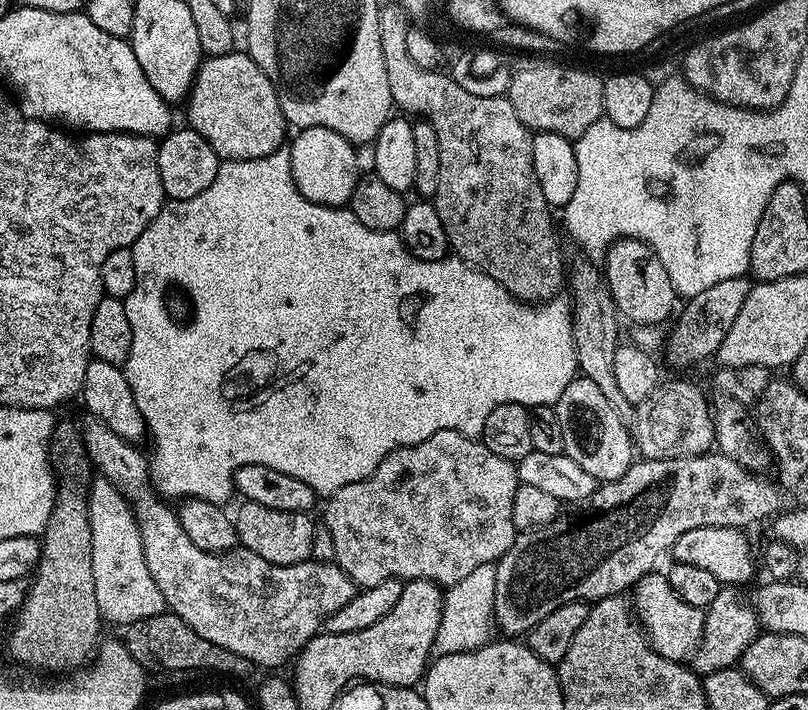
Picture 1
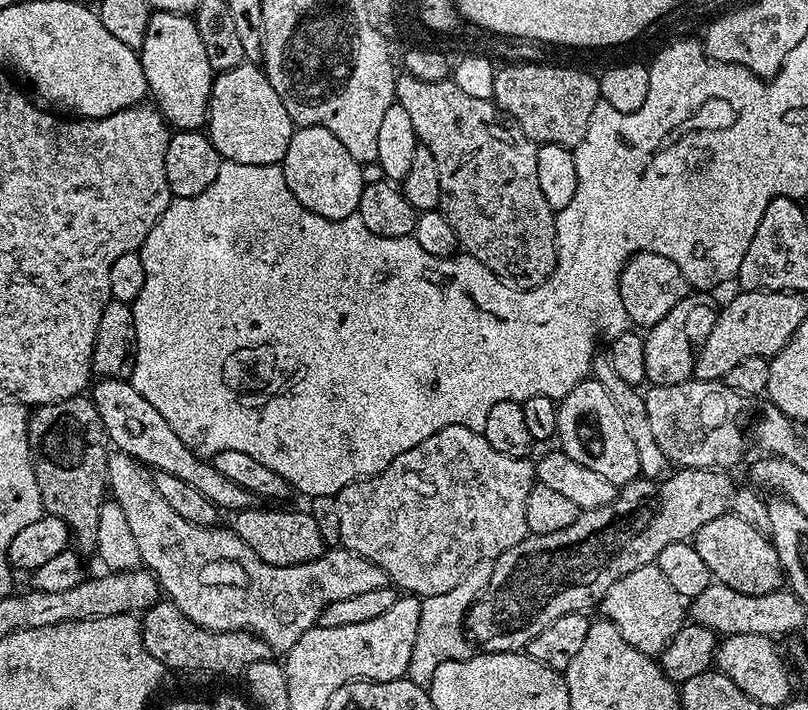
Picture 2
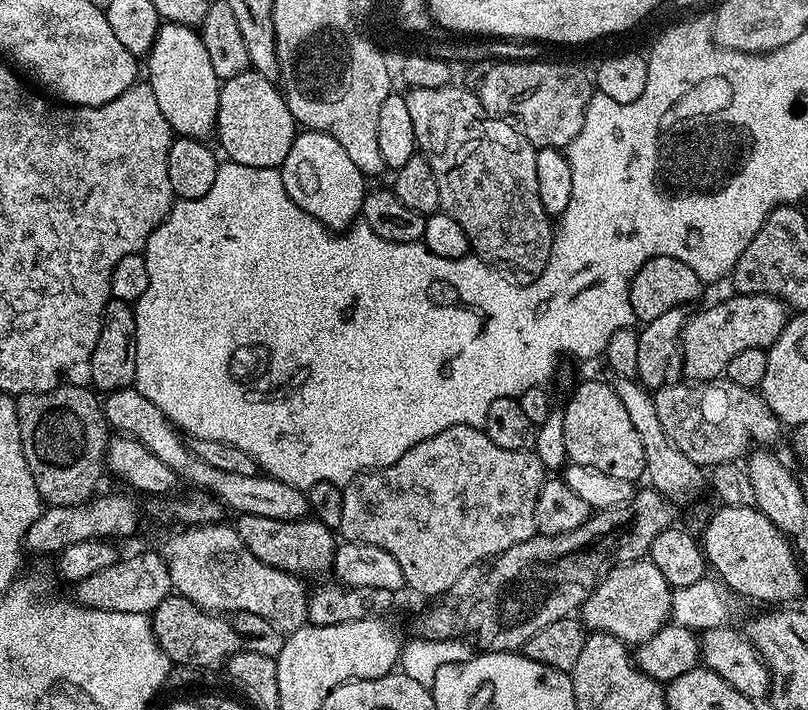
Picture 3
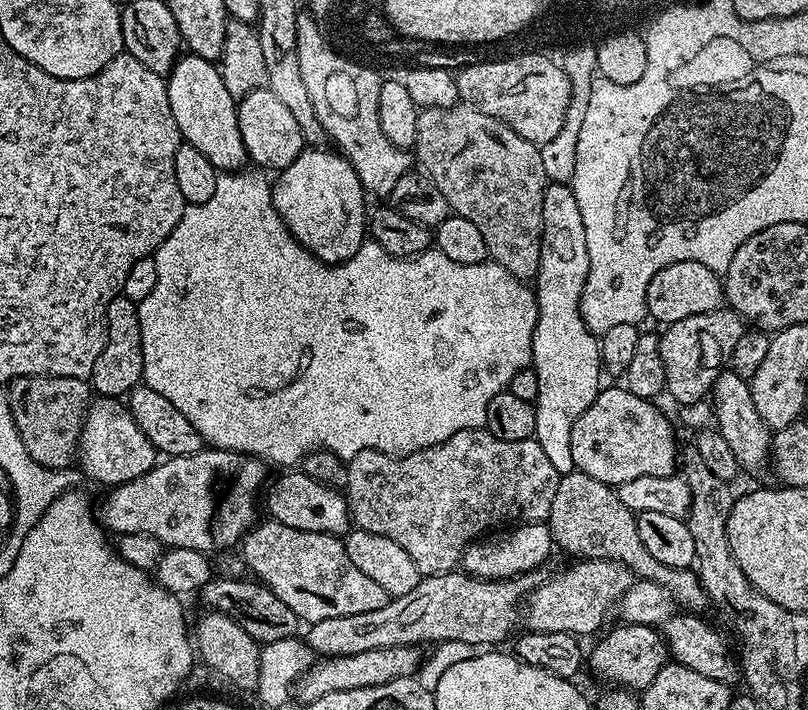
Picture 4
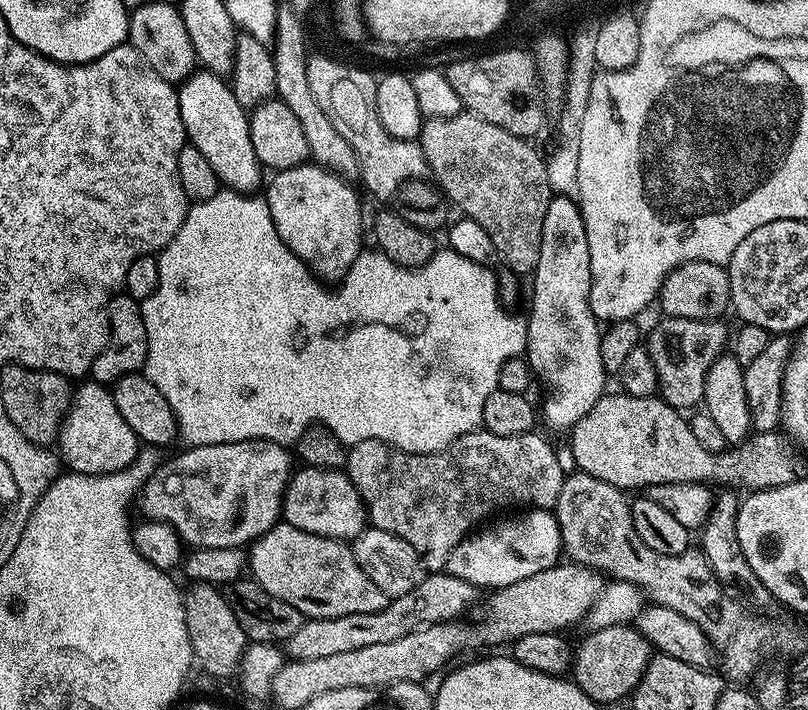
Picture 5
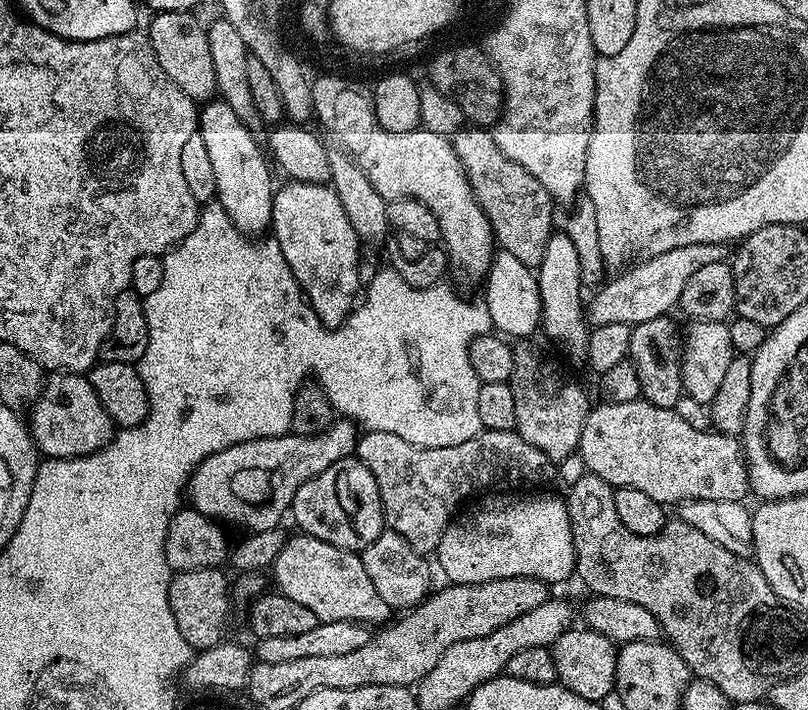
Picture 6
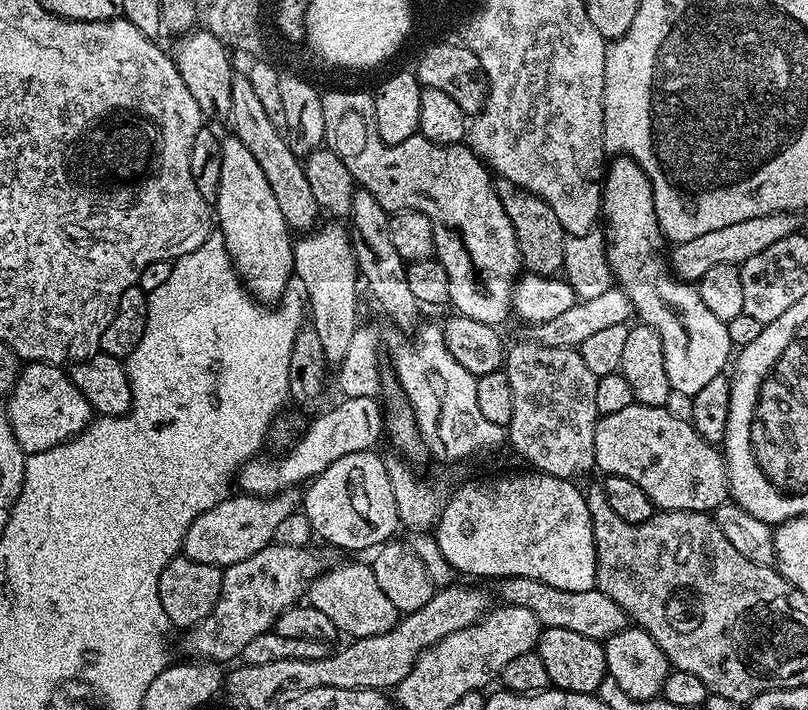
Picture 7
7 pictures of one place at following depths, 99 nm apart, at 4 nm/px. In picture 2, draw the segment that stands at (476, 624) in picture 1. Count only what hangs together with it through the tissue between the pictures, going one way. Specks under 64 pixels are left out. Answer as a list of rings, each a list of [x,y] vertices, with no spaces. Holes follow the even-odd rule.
[[[483,560],[471,568],[464,580],[452,591],[444,594],[423,597],[420,604],[420,624],[422,635],[416,640],[410,666],[406,673],[407,679],[423,688],[431,687],[434,671],[446,661],[468,660],[474,654],[474,644],[467,634],[465,625],[467,614],[476,604],[480,595],[488,590],[493,561]]]

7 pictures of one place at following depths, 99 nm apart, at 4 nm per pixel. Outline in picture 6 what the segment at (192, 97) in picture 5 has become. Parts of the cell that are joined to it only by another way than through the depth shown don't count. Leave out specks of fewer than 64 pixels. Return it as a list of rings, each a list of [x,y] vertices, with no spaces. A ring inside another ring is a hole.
[[[219,98],[207,101],[199,109],[198,130],[202,134],[202,142],[206,142],[210,162],[214,165],[216,200],[228,211],[230,218],[243,232],[263,233],[260,231],[263,228],[265,231],[272,223],[274,183],[272,184],[272,172],[268,169],[269,161],[261,145],[260,148],[256,145],[256,140],[252,137],[255,136],[253,131]]]

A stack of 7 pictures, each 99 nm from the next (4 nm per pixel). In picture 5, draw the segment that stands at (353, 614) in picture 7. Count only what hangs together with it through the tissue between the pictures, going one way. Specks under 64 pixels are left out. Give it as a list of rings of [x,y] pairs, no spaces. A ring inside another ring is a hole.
[[[286,522],[276,523],[250,548],[250,572],[257,584],[274,598],[290,602],[306,618],[338,618],[342,614],[374,614],[388,605],[389,596],[358,566],[345,541],[310,534]]]

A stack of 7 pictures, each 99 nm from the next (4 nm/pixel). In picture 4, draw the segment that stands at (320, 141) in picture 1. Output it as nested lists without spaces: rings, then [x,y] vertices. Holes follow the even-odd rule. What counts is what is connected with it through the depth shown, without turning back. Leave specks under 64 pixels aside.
[[[324,146],[305,147],[298,158],[277,175],[280,177],[274,180],[272,201],[293,235],[316,257],[327,264],[342,264],[366,243],[366,193],[352,163],[339,151],[331,151],[327,152]]]

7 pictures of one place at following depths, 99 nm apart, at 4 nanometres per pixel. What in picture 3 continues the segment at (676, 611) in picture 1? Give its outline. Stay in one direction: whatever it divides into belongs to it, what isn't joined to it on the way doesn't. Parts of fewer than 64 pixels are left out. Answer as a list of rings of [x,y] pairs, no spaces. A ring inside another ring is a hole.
[[[643,558],[632,563],[609,567],[600,577],[599,583],[582,605],[582,623],[585,629],[606,634],[624,641],[625,645],[634,646],[648,640],[666,623],[666,612],[662,605],[669,599],[670,589],[662,570],[654,566],[651,559]]]

